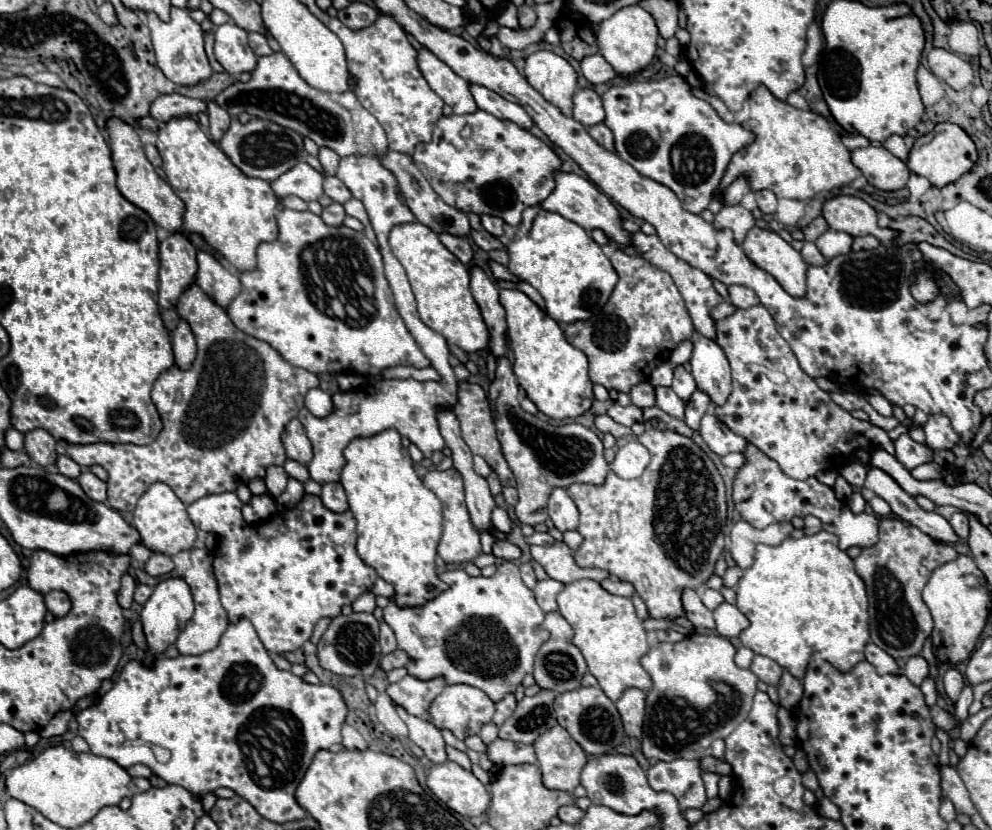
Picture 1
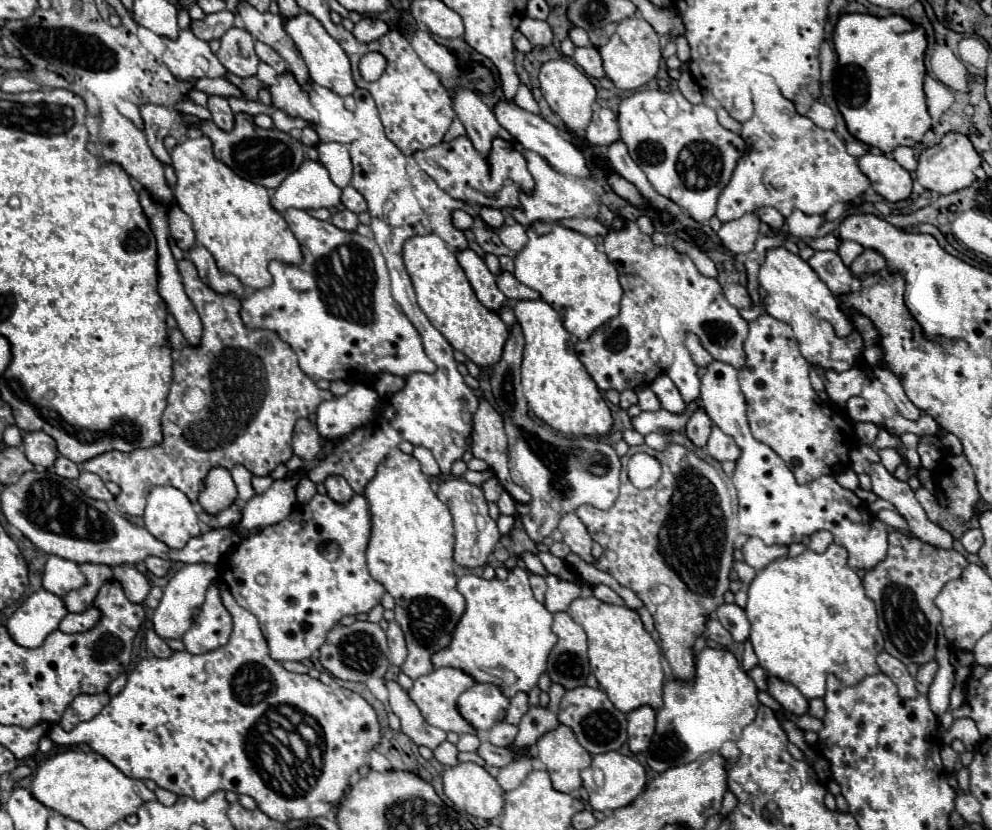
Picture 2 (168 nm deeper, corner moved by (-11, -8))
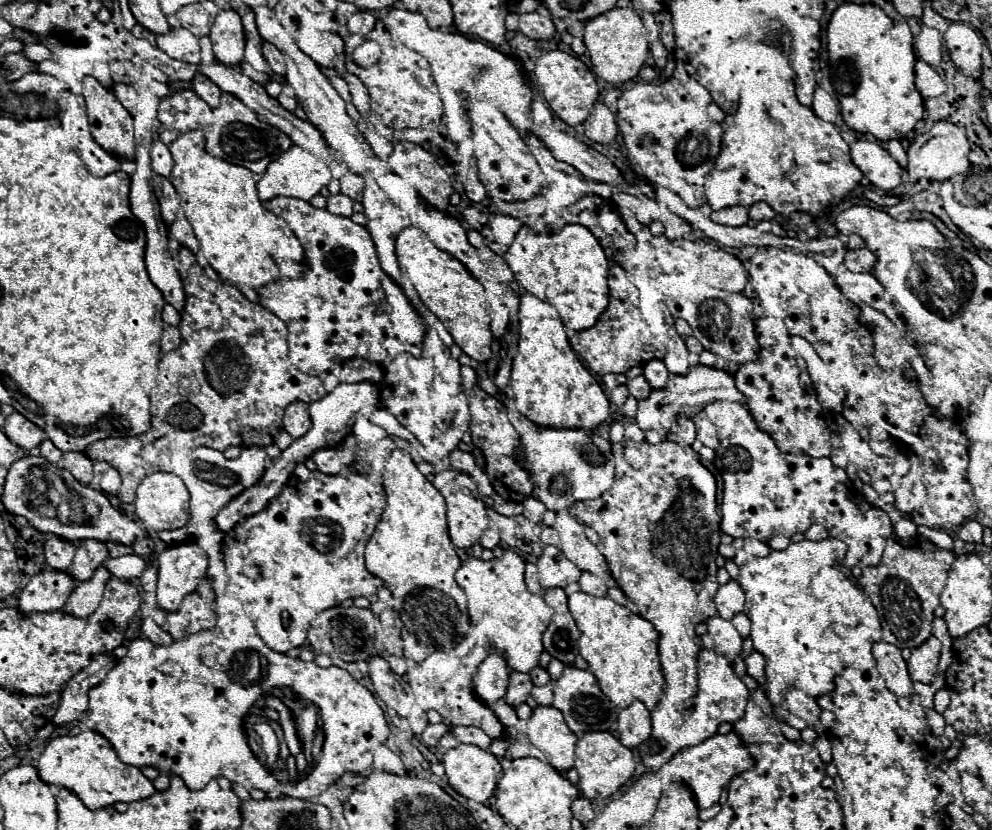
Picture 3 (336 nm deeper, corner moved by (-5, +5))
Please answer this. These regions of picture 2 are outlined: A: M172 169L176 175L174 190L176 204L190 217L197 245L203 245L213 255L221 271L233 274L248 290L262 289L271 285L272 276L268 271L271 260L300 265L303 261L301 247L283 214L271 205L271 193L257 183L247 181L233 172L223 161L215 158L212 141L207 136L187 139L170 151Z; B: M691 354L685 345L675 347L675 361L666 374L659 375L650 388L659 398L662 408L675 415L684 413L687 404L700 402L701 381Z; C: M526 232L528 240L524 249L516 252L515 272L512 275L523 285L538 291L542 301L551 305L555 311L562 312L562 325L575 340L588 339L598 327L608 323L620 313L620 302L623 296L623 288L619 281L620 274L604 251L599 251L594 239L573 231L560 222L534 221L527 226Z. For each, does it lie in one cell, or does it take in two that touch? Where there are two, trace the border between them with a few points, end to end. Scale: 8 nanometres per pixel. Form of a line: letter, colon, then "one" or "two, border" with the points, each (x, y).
A: one
B: two, border (666, 373), (677, 389), (686, 404)
C: one

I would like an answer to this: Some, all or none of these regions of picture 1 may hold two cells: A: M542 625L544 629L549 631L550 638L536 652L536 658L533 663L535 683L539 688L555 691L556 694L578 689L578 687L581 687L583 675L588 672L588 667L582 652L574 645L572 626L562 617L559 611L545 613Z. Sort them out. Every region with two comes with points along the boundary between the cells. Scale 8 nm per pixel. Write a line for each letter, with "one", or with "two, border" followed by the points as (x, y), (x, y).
A: one

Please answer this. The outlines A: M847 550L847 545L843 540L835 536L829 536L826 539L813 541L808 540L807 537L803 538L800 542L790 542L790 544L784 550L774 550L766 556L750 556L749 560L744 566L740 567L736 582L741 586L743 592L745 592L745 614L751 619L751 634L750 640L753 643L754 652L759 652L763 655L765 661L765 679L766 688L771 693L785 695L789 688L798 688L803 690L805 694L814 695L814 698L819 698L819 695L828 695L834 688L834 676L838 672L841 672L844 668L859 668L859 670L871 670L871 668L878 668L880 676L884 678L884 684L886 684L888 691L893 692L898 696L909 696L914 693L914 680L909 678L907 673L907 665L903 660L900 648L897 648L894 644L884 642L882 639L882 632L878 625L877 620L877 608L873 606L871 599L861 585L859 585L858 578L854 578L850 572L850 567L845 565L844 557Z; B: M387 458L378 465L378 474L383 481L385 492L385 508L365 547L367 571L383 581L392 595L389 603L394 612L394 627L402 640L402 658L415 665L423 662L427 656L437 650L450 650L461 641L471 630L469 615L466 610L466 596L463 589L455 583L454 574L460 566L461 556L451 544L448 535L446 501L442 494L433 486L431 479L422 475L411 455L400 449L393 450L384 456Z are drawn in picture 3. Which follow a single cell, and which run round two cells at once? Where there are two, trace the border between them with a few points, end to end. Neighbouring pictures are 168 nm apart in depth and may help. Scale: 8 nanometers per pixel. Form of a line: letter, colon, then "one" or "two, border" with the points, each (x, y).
A: two, border (881, 639), (878, 639), (870, 647), (876, 666)
B: one

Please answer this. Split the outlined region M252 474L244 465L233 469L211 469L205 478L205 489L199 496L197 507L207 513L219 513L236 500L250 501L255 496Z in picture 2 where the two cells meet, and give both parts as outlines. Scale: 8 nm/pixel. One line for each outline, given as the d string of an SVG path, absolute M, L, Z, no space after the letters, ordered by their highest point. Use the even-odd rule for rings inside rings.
M235 465L230 472L236 485L238 501L240 503L250 501L256 495L255 490L253 490L252 474L244 465Z
M211 469L205 478L205 489L199 496L197 507L207 513L219 513L238 500L235 482L228 469Z

